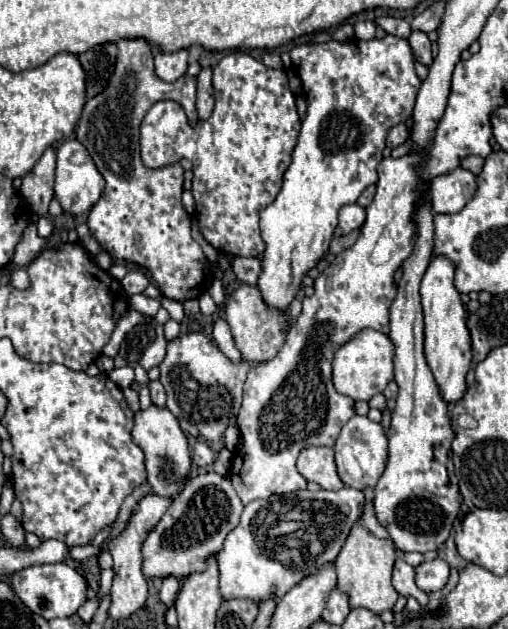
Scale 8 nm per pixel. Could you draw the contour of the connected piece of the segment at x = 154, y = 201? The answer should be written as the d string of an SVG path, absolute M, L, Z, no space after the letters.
M121 39L117 49L117 65L107 89L85 103L75 131L77 141L89 151L107 183L101 199L87 217L87 225L113 259L143 265L165 297L175 301L197 299L207 293L213 275L211 263L191 237L191 221L181 205L183 167L169 165L163 169L147 169L139 157L139 125L153 103L163 99L177 101L189 121L195 123L197 81L187 75L175 83L161 81L153 69L153 49L143 39Z

